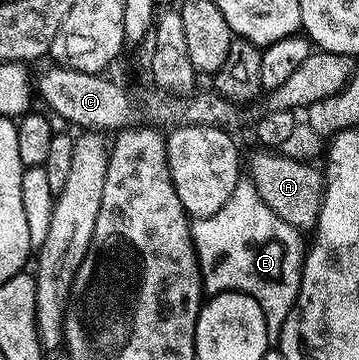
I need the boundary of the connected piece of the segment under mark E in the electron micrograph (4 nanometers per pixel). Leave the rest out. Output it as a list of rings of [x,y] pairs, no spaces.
[[[240,182],[236,190],[232,190],[228,202],[224,202],[224,206],[216,210],[216,214],[212,214],[206,220],[195,219],[190,224],[188,236],[192,241],[192,251],[196,257],[201,287],[210,294],[242,292],[245,296],[256,298],[262,311],[265,339],[270,342],[277,341],[282,334],[282,327],[288,314],[294,308],[294,299],[298,296],[298,283],[302,276],[304,244],[302,248],[302,240],[298,237],[301,236],[299,229],[276,218],[264,206],[252,184]]]

